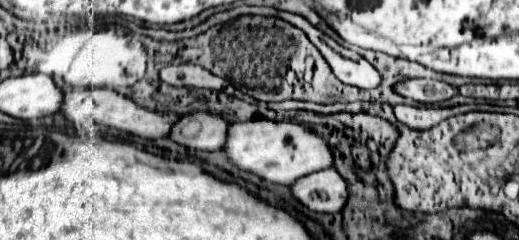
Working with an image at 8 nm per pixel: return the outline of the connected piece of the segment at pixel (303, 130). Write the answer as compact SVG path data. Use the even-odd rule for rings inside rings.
M253 119L245 123L233 123L229 125L227 141L221 147L221 151L225 153L227 161L237 169L277 185L289 185L299 177L327 169L333 163L333 157L325 139L321 139L311 129L291 121L275 123L265 119Z

